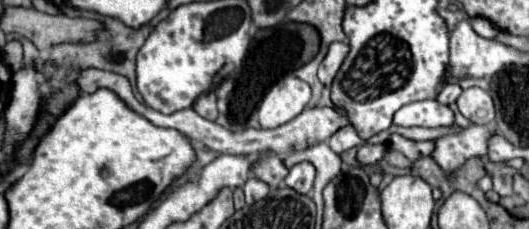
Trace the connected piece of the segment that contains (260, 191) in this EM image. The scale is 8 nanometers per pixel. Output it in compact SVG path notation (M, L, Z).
M248 178L246 184L244 184L244 198L246 198L246 204L254 204L256 200L262 200L264 196L268 194L268 184L256 180L256 178Z

